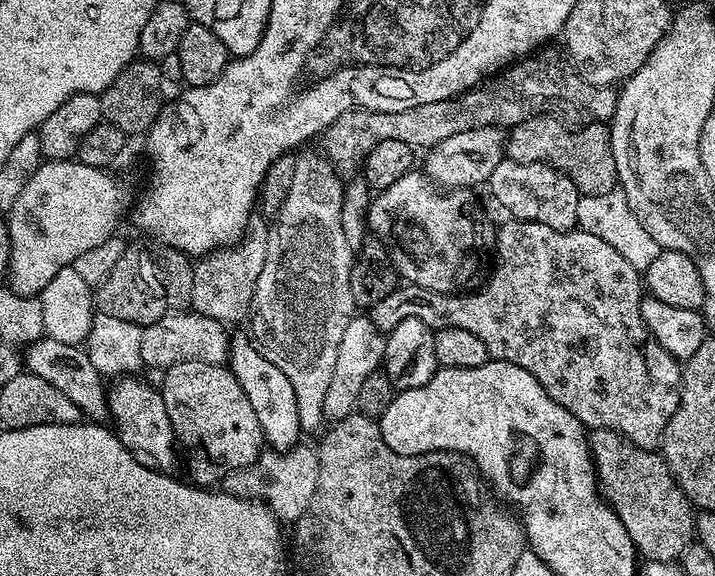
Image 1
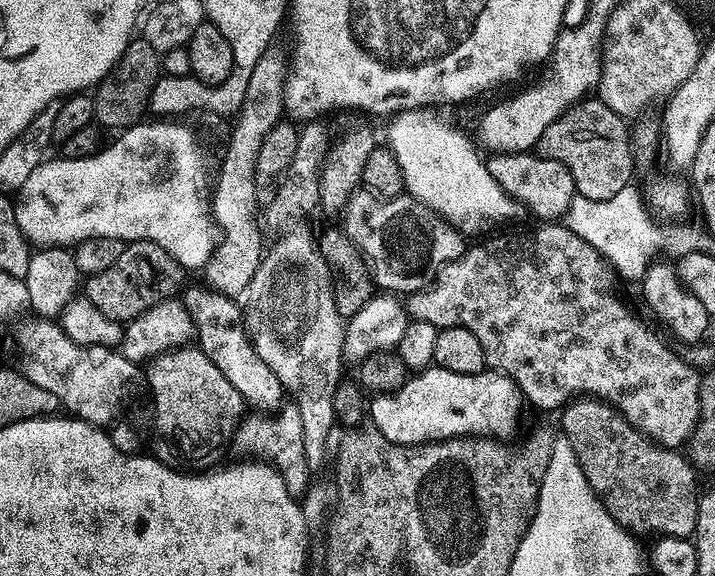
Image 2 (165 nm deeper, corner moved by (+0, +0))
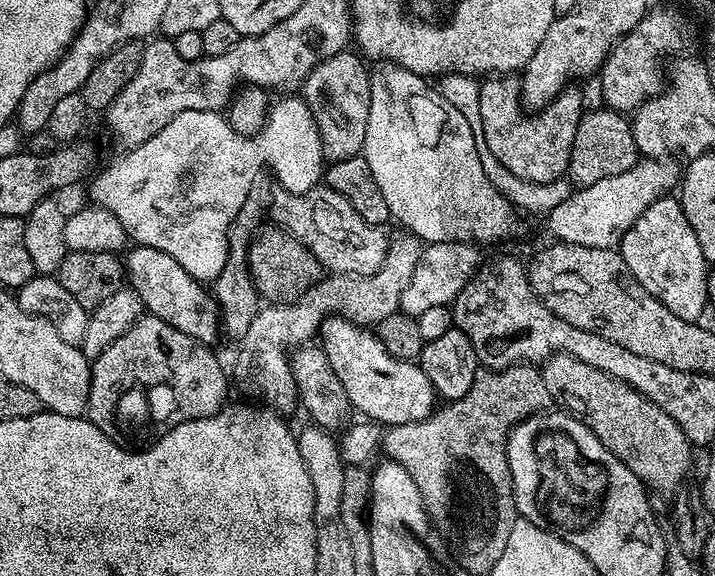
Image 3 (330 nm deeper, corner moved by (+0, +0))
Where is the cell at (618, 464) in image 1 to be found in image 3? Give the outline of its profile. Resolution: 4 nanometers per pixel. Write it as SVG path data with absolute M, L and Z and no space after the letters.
M556 352L548 360L543 361L540 373L546 382L546 390L550 390L553 401L563 411L581 420L602 442L604 449L624 463L644 483L645 488L653 493L669 492L672 494L687 481L684 479L687 478L688 471L692 468L694 446L686 438L682 426L678 426L678 422L674 418L670 418L670 414L666 414L666 410L662 410L660 406L650 402L650 398L646 398L626 382L622 382L594 366L589 366L587 362L582 362L582 358L574 358L565 352Z

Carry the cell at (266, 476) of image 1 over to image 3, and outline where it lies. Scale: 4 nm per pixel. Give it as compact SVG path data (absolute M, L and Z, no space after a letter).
M400 234L388 245L388 253L382 262L382 266L373 276L345 276L343 274L328 274L315 281L307 289L305 294L297 295L290 304L268 304L261 307L257 312L254 322L246 330L244 336L239 337L240 349L236 352L236 365L230 368L230 376L236 384L245 392L245 397L256 402L263 402L269 408L275 408L281 414L288 414L292 407L298 404L297 391L294 374L291 372L289 364L290 350L297 346L307 345L319 333L321 324L329 316L337 314L344 316L347 320L352 320L361 326L374 326L382 322L390 314L394 314L400 307L402 290L410 286L410 278L414 278L414 266L418 266L420 253L422 251L422 241L411 234Z

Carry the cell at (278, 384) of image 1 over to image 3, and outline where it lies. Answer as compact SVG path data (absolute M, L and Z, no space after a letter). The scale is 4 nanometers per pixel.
M135 245L124 256L125 277L129 287L137 292L143 307L159 320L182 330L196 341L213 345L222 325L220 323L220 309L215 297L208 291L201 281L193 279L184 266L153 247Z

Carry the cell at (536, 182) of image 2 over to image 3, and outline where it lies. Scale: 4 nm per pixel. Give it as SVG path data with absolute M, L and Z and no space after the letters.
M496 74L485 79L480 84L478 114L482 114L482 131L486 134L486 146L490 146L490 154L494 154L494 158L498 158L498 162L502 162L510 174L518 174L518 178L526 182L549 184L560 180L568 171L574 134L578 130L578 122L585 114L584 96L576 88L579 87L565 88L544 108L529 114L520 99L520 81L515 75Z

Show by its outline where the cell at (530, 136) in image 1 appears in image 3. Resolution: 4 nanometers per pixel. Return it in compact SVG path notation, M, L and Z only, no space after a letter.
M600 106L597 112L585 111L578 122L567 175L572 176L576 186L602 182L602 178L614 178L614 174L622 174L630 170L635 166L637 159L638 153L631 123L621 113Z

